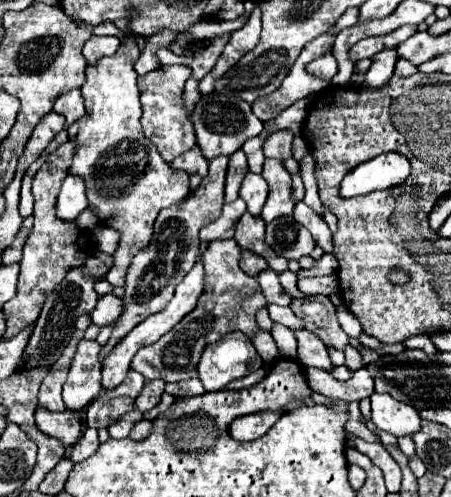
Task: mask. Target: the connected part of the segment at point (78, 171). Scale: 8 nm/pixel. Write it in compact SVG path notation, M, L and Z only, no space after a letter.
M128 33L128 39L122 41L120 49L112 57L102 57L96 65L86 67L86 83L80 87L84 103L86 103L86 115L78 121L74 121L68 127L68 141L76 145L74 161L70 167L70 175L82 177L86 183L86 197L88 197L88 209L92 209L98 215L98 221L102 225L108 225L120 233L120 243L116 249L116 261L114 267L108 271L106 281L112 285L124 285L124 273L136 253L136 249L142 249L150 237L152 237L152 225L158 217L160 209L180 203L190 191L188 191L188 175L182 171L174 171L156 151L154 143L148 141L142 133L140 117L140 93L136 87L138 73L134 71L134 61L140 55L140 49L132 41L132 33Z

